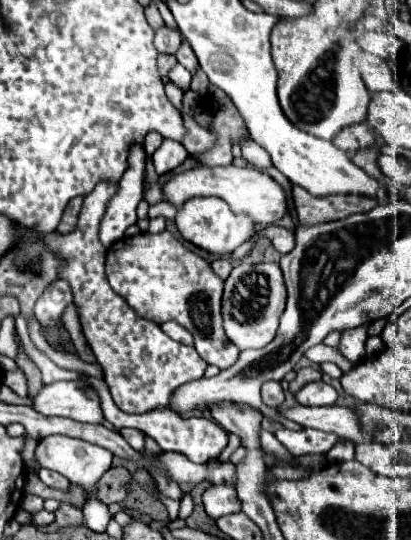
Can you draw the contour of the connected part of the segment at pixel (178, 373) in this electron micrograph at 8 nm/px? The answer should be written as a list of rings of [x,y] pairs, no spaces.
[[[107,181],[99,183],[83,201],[83,207],[81,207],[75,231],[67,233],[67,235],[51,233],[51,235],[45,235],[43,241],[49,245],[49,251],[55,253],[63,261],[59,265],[59,277],[65,279],[71,285],[73,303],[75,303],[77,313],[79,313],[83,335],[85,335],[89,347],[93,349],[99,365],[103,367],[105,383],[109,385],[109,391],[113,395],[115,405],[121,411],[125,411],[125,413],[147,413],[147,411],[155,411],[155,409],[173,409],[171,407],[173,391],[181,383],[189,383],[189,381],[201,379],[205,369],[207,369],[207,363],[203,363],[203,359],[199,359],[199,355],[197,355],[197,351],[193,347],[187,347],[187,345],[181,345],[181,343],[169,339],[161,331],[161,327],[157,323],[151,323],[149,319],[139,317],[127,305],[127,301],[121,295],[117,295],[111,289],[111,285],[107,283],[107,277],[105,277],[105,253],[107,251],[105,251],[105,247],[99,241],[99,221],[101,221],[101,215],[105,211],[107,201],[111,199],[111,195],[115,191],[117,191],[115,183],[107,183]]]

